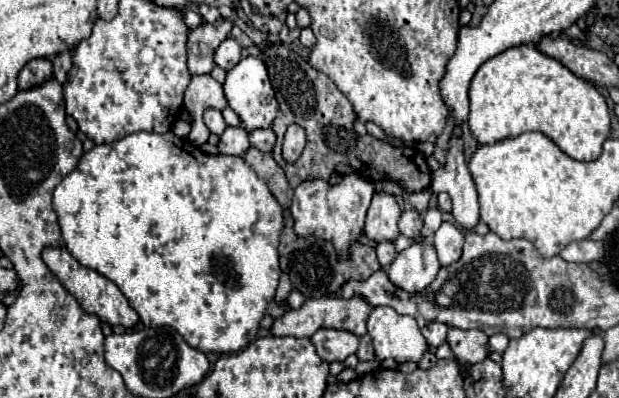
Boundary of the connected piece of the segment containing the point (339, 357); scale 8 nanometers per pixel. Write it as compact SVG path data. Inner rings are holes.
M318 329L310 341L316 347L316 353L328 363L344 361L358 349L358 337L344 329Z

